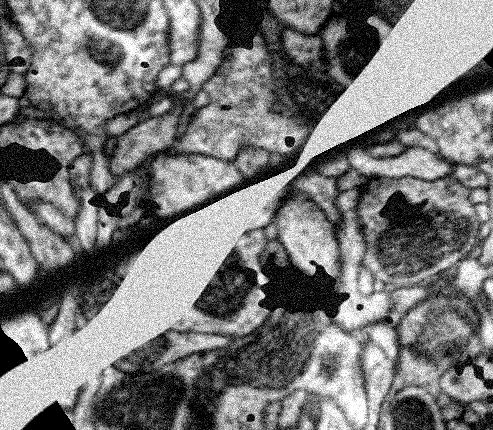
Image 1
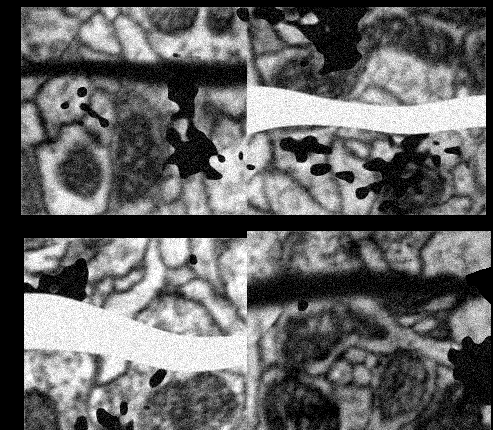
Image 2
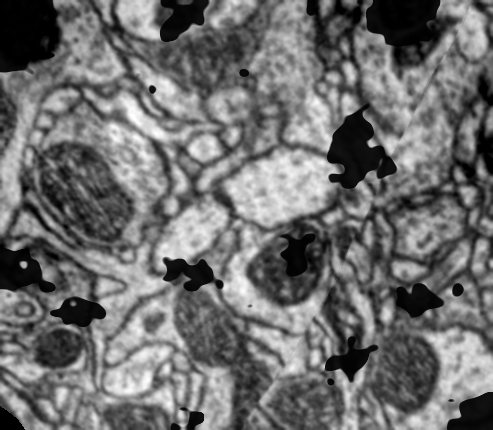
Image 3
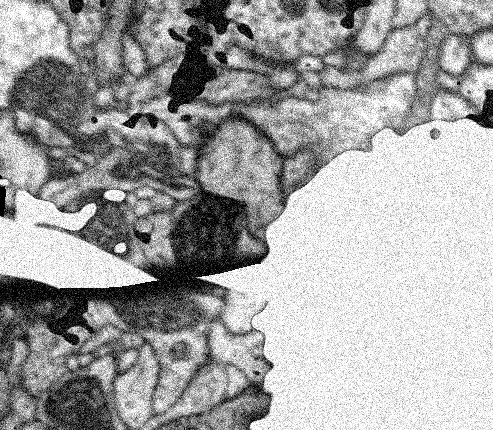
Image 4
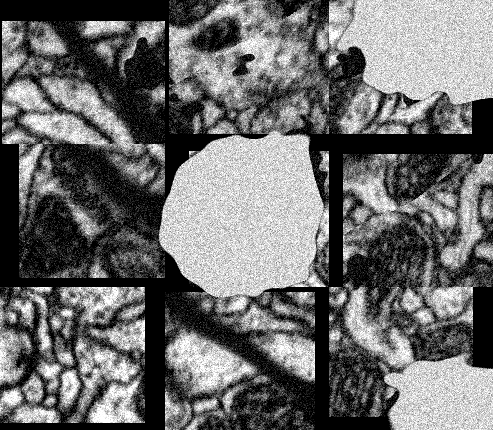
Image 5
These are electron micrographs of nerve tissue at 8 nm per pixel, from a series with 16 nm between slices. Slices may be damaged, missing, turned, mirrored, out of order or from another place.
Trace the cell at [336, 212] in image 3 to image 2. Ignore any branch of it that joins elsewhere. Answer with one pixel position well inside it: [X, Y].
[267, 342]

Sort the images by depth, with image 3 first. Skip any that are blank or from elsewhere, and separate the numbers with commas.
3, 4, 2, 1, 5

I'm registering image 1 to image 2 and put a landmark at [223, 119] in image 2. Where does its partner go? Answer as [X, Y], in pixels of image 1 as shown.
[243, 149]

